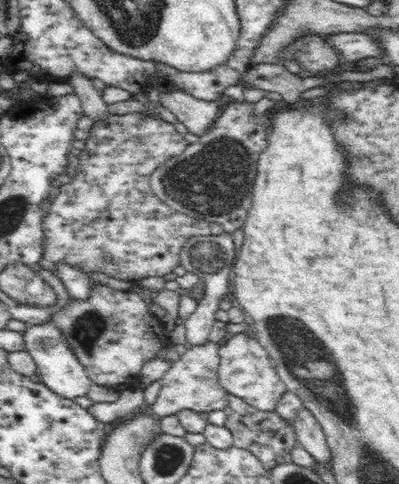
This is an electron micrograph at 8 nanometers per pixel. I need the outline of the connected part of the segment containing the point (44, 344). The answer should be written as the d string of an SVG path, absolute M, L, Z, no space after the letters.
M40 322L36 325L27 325L22 332L25 339L25 351L32 357L36 365L36 373L41 378L40 383L48 386L52 392L61 398L74 399L86 396L93 381L86 374L84 366L70 350L64 334L60 334L54 322Z

